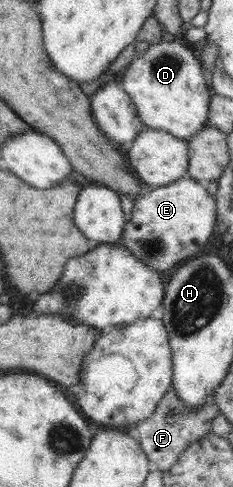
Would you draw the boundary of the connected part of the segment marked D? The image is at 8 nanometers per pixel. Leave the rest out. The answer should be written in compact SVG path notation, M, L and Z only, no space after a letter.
M185 41L159 42L136 53L125 68L122 88L130 96L142 123L188 140L207 123L210 93L202 74L201 60Z

